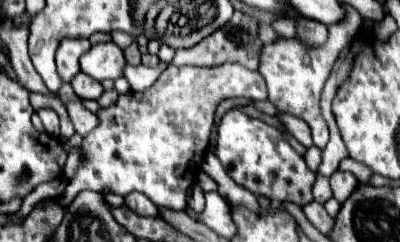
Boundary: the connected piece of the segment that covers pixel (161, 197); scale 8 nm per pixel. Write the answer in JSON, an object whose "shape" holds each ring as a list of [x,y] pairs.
{"shape":[[[170,64],[146,92],[122,94],[116,104],[98,112],[98,128],[82,142],[88,160],[68,182],[60,204],[70,204],[80,190],[104,192],[108,188],[120,196],[136,190],[154,200],[156,206],[184,210],[188,188],[196,178],[208,146],[214,110],[220,100],[238,96],[266,100],[264,78],[240,64],[214,68],[178,68]]]}

